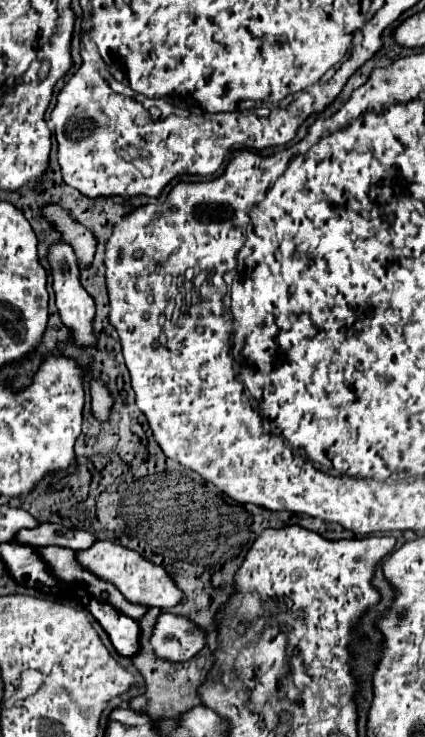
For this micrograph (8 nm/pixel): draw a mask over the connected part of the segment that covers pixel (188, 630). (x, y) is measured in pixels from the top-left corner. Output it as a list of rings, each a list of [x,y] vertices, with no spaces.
[[[162,613],[152,633],[152,647],[158,657],[170,661],[188,661],[206,645],[206,631],[188,617]]]

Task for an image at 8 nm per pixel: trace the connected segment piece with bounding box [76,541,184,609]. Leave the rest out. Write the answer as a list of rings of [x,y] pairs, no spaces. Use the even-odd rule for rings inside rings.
[[[98,541],[98,543],[94,543],[94,547],[90,547],[90,551],[76,551],[76,555],[78,555],[78,561],[86,569],[90,569],[94,575],[110,581],[112,585],[116,585],[128,601],[142,603],[148,607],[170,609],[184,599],[184,593],[178,589],[172,575],[162,565],[150,563],[138,551],[126,549],[112,541]]]

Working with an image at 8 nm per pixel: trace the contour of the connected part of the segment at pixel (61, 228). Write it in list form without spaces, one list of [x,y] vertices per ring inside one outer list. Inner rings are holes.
[[[46,205],[42,209],[42,217],[60,233],[60,241],[68,243],[78,259],[78,267],[80,269],[88,269],[92,265],[94,253],[96,253],[96,237],[94,233],[84,227],[82,223],[78,223],[70,211],[66,211],[60,205]]]

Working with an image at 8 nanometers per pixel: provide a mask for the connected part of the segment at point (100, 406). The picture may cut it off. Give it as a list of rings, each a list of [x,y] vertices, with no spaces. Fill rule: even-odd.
[[[100,379],[90,381],[90,413],[96,421],[106,423],[110,419],[110,411],[114,405],[114,397],[110,395],[108,387]]]

